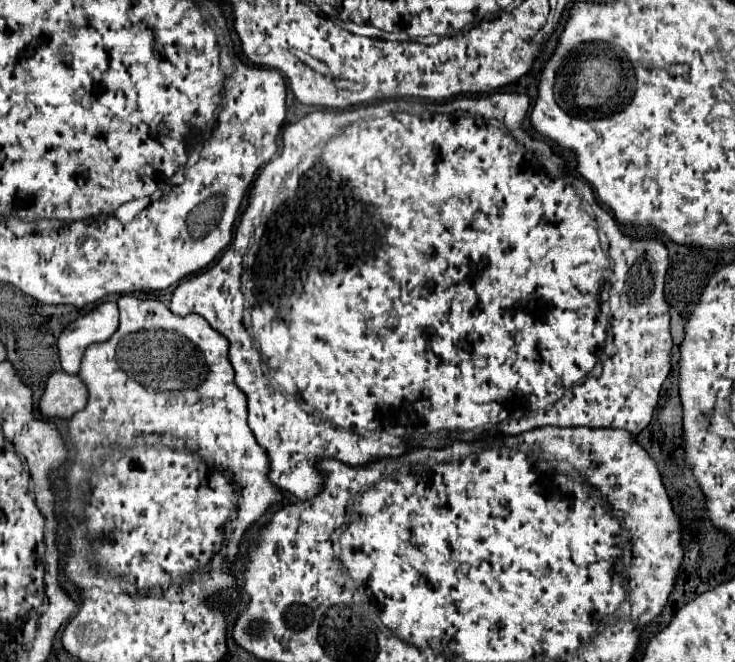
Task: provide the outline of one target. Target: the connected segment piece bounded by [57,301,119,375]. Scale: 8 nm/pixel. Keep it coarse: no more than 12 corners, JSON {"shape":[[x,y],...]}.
{"shape":[[101,303],[57,339],[65,373],[119,325],[117,303]]}

